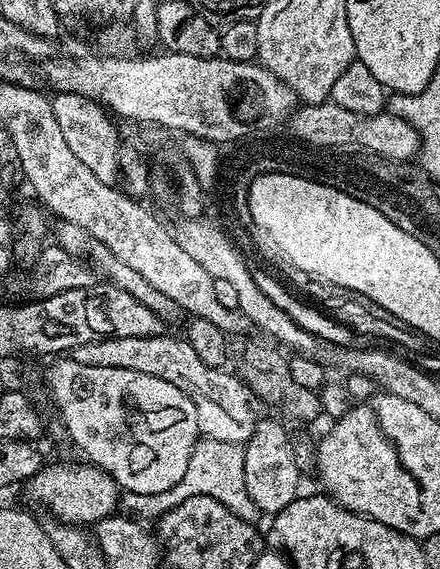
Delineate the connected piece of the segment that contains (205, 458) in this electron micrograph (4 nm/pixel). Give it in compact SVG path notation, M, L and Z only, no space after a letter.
M205 437L194 445L191 451L191 463L187 463L187 471L183 471L183 479L179 479L179 483L175 483L175 487L171 487L171 491L163 491L159 495L125 493L120 498L120 508L141 519L146 519L145 517L159 519L167 511L179 507L179 503L183 503L187 499L210 497L223 503L223 507L227 507L244 521L256 522L259 510L256 503L249 497L249 488L245 482L245 472L243 471L244 458L245 450L242 446Z

